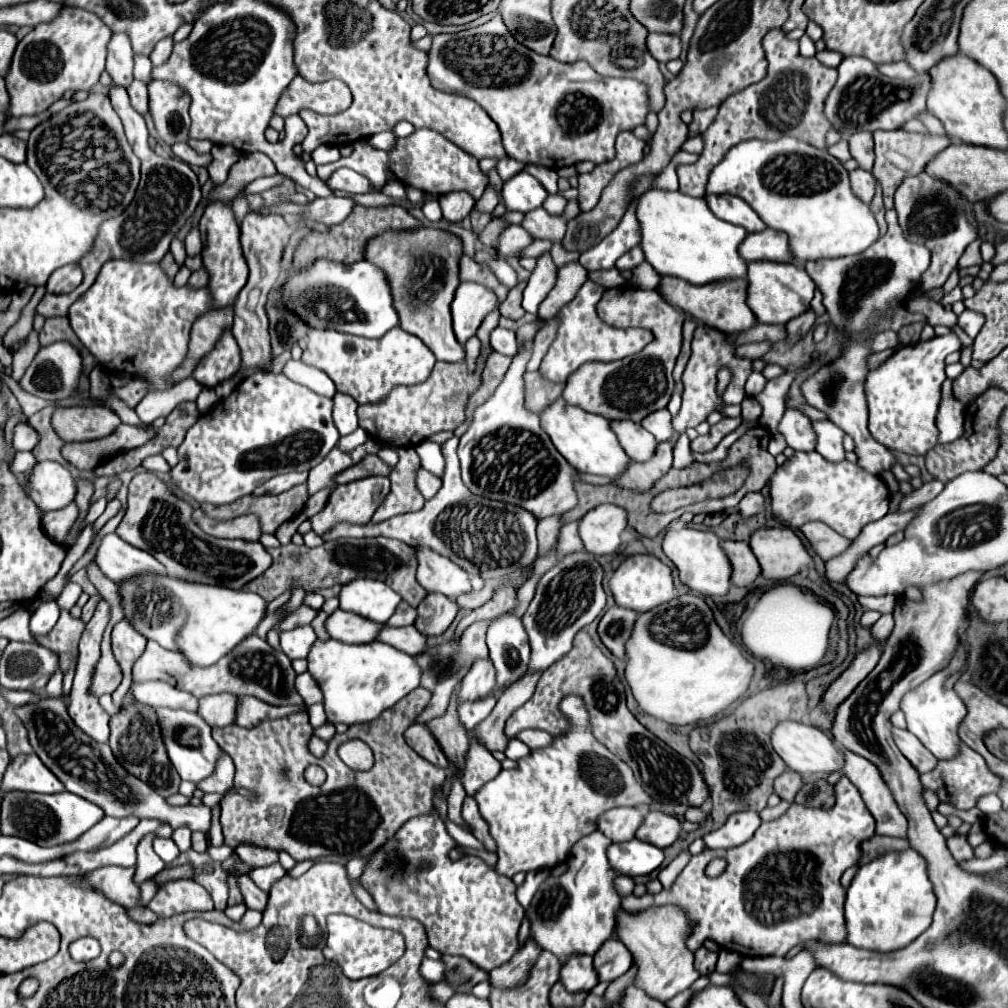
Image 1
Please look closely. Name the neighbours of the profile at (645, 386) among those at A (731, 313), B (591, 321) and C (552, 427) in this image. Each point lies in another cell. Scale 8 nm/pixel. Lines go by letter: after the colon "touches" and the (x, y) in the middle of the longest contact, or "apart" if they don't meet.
A: touches (671, 304)
B: touches (617, 328)
C: touches (583, 409)

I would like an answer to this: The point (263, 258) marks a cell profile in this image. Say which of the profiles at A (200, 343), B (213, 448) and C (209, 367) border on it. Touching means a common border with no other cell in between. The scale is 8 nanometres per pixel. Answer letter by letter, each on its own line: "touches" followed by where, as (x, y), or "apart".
A: touches (233, 316)
B: touches (263, 369)
C: touches (238, 347)

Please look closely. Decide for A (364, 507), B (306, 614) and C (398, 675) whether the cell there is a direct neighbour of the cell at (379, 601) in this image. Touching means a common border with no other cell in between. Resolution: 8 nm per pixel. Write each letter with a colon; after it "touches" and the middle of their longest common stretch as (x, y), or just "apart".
A: apart
B: apart
C: apart

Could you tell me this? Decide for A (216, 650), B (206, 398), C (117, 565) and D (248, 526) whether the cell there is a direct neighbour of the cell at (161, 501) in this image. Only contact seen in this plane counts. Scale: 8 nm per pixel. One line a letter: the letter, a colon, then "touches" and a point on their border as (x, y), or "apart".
A: touches (202, 582)
B: apart
C: touches (142, 550)
D: touches (216, 536)

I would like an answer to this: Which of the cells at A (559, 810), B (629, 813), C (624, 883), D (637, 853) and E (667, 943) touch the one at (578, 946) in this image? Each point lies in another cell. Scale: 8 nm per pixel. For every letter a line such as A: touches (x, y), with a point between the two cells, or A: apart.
A: touches (576, 842)
B: touches (605, 834)
C: touches (614, 888)
D: touches (609, 861)
E: touches (615, 920)

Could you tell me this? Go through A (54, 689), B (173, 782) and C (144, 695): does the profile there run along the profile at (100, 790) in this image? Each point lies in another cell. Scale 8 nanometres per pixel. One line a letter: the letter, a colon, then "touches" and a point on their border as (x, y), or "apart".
A: touches (52, 698)
B: touches (133, 773)
C: apart

